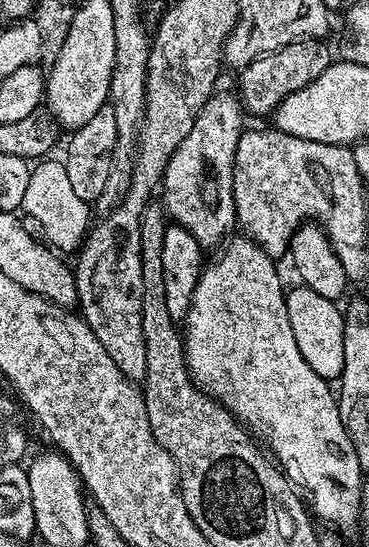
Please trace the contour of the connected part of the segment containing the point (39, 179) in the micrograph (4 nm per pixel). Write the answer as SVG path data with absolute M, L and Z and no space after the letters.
M43 159L32 168L29 175L29 187L25 187L25 199L22 212L27 212L43 228L46 240L60 250L78 250L82 246L92 224L92 206L77 196L69 183L69 171L62 160Z

